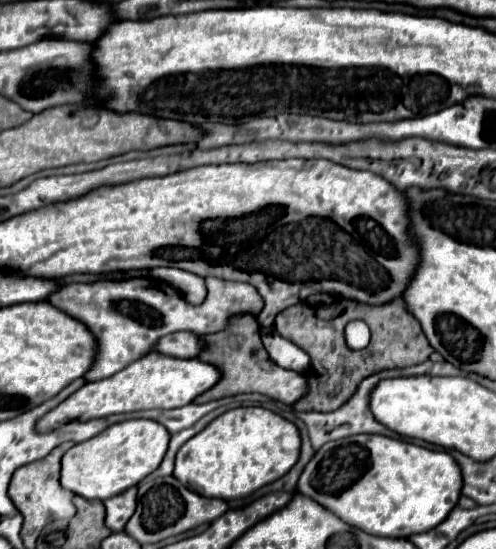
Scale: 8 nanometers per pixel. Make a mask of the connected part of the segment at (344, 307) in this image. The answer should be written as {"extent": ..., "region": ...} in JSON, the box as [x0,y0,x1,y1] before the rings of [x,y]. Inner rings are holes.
{"extent":[274,298,434,412],"region":[[[334,298],[332,304],[322,308],[300,302],[278,312],[274,328],[282,338],[290,340],[310,356],[308,372],[312,374],[312,378],[308,378],[308,392],[302,396],[302,400],[294,404],[296,412],[310,412],[310,410],[330,412],[334,408],[340,408],[354,394],[354,388],[372,372],[420,364],[428,360],[428,356],[434,352],[418,320],[416,320],[416,338],[414,338],[414,316],[406,312],[402,298],[394,298],[380,306],[370,306],[348,298]],[[352,320],[364,320],[372,332],[370,346],[360,352],[348,350],[344,342],[344,326]],[[414,340],[416,340],[416,346],[412,346]],[[336,366],[338,366],[338,376],[334,376]]]}

